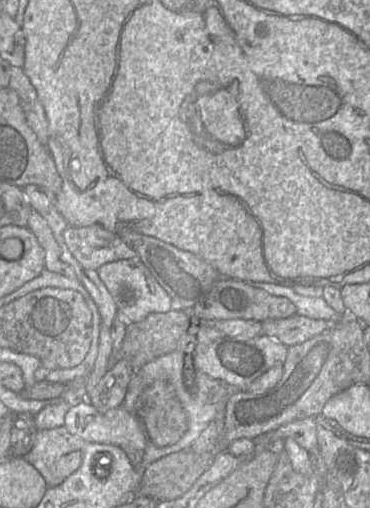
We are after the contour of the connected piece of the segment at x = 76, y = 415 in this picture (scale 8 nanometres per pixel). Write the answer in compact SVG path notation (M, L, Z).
M89 401L70 408L65 416L64 427L67 431L88 444L106 444L120 448L131 448L143 452L146 438L137 418L122 406L106 414L98 412Z

